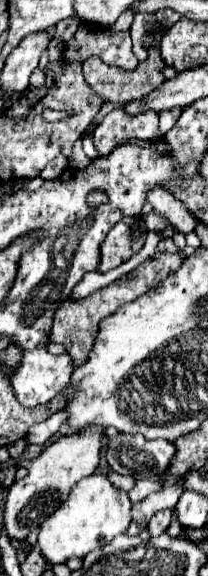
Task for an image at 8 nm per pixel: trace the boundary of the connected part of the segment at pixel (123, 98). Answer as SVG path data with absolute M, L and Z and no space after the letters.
M158 42L152 44L148 48L148 58L144 62L140 62L134 70L130 72L124 72L124 70L118 70L118 68L112 68L112 66L106 66L100 58L88 58L84 64L82 64L82 72L84 72L84 80L86 84L92 88L92 92L96 92L98 96L102 96L106 102L132 102L132 100L140 100L144 96L148 96L152 90L156 90L162 82L164 82L164 60L160 58L160 52L158 52Z

